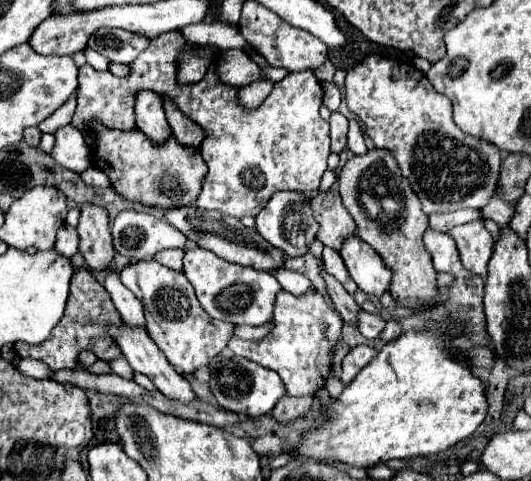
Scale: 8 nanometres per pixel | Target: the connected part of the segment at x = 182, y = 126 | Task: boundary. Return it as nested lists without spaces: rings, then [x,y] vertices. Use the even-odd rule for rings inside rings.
[[[164,101],[164,111],[166,111],[168,123],[170,123],[172,131],[174,131],[176,141],[178,141],[182,147],[198,147],[200,141],[204,139],[202,127],[198,127],[194,121],[190,121],[190,119],[184,117],[180,111],[176,111],[170,101]]]

